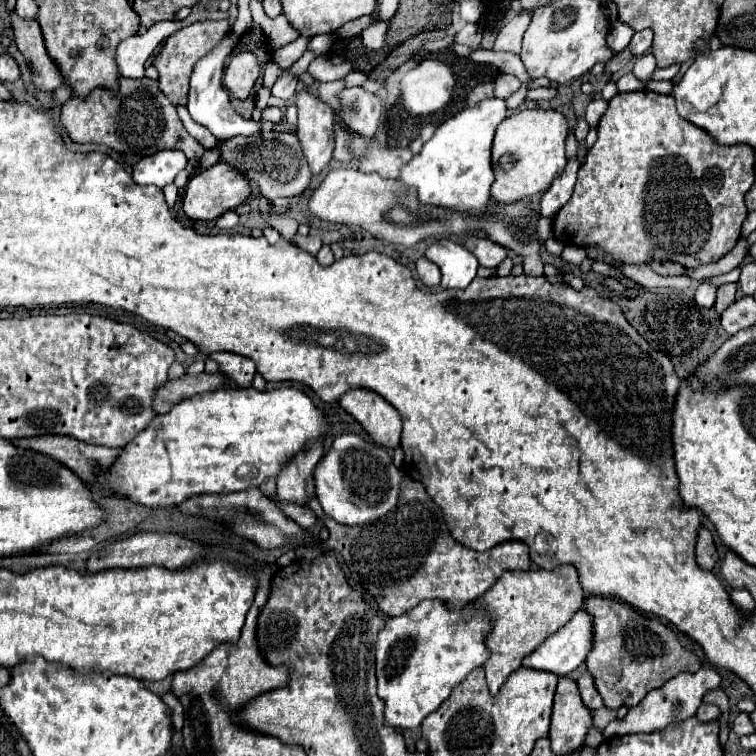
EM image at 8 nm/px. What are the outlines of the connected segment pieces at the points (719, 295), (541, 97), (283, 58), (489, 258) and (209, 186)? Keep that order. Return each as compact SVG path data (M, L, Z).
M726 283L720 285L716 291L716 303L714 303L714 311L720 315L736 297L736 285L734 283Z
M538 87L538 89L532 89L528 93L528 99L532 99L532 101L546 101L552 97L556 97L556 91L550 87Z
M298 37L296 41L284 45L280 49L280 65L292 65L294 61L298 61L302 57L302 53L306 51L306 45L308 45L308 37Z
M476 235L466 237L464 247L476 255L476 259L482 267L498 267L500 261L506 257L506 249L502 245L490 241L490 239L476 237Z
M216 163L210 169L200 169L198 173L190 177L188 185L184 187L184 195L182 195L182 209L190 219L210 221L230 209L236 209L240 203L244 203L248 193L250 193L248 181L236 169L232 169L226 163Z

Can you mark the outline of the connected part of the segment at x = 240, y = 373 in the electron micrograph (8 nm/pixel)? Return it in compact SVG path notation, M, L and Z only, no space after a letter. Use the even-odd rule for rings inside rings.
M214 351L208 355L208 359L214 359L220 365L220 373L228 375L238 387L250 387L256 367L252 359L230 353L230 351Z

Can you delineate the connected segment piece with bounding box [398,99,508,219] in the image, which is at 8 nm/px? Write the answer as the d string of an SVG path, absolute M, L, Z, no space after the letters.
M484 99L476 107L462 109L458 115L444 121L434 131L432 139L424 143L422 151L400 169L398 183L404 189L414 189L422 205L458 211L470 219L488 219L496 215L496 211L488 207L488 191L494 183L490 149L494 131L504 117L508 117L504 99Z

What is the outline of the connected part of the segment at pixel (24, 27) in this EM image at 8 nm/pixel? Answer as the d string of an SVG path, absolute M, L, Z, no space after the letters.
M16 13L12 15L12 29L14 29L14 41L28 61L32 69L32 81L42 91L52 91L64 85L64 75L60 67L52 61L52 57L46 51L42 29L36 21L20 19Z

